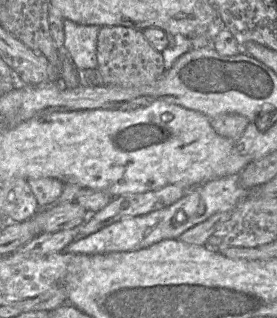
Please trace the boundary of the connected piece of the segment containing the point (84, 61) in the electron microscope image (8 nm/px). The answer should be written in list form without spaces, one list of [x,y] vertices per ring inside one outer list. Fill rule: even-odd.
[[[64,19],[64,49],[78,71],[97,68],[97,25],[80,25]]]

